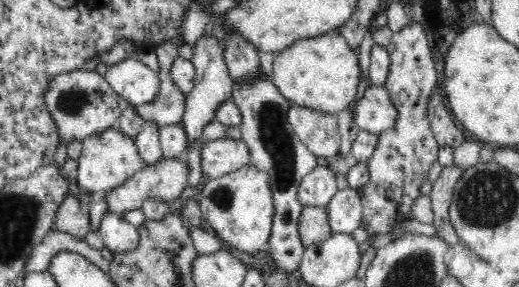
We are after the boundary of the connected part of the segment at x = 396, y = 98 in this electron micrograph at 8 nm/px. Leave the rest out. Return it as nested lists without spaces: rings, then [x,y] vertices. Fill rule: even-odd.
[[[410,20],[399,32],[394,32],[390,44],[386,46],[388,58],[387,80],[384,82],[385,90],[393,106],[397,109],[397,118],[394,127],[384,130],[378,135],[377,145],[371,156],[368,158],[369,182],[361,188],[362,217],[363,224],[367,228],[369,236],[387,236],[389,232],[397,232],[397,226],[401,222],[413,220],[411,208],[415,200],[421,196],[421,186],[427,181],[429,168],[435,160],[438,160],[440,144],[433,138],[431,123],[427,114],[427,106],[433,90],[437,84],[437,72],[431,57],[431,48],[427,44],[427,34],[417,22]]]

